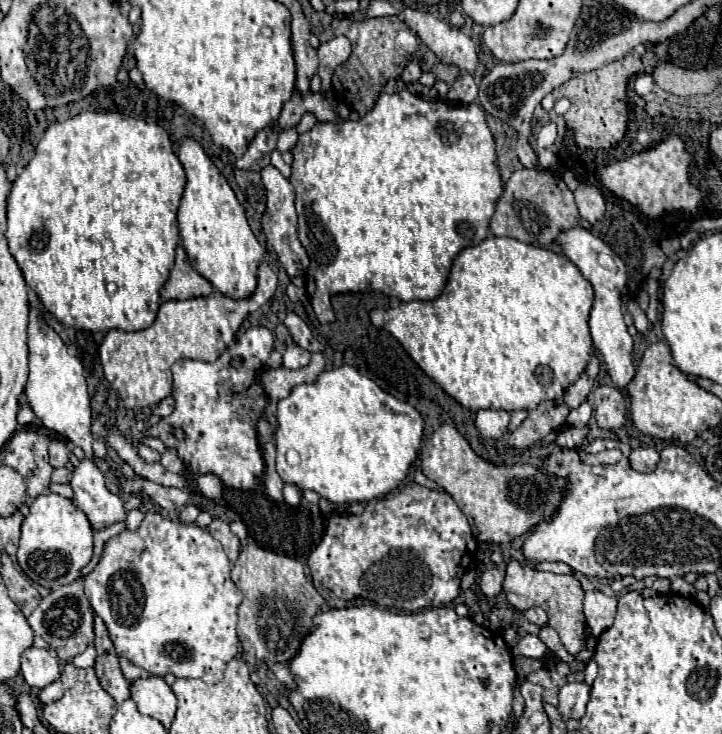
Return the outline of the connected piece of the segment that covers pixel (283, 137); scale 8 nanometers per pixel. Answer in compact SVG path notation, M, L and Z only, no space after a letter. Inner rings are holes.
M283 130L281 134L279 134L279 140L277 140L277 150L279 152L285 152L285 150L291 150L293 146L295 146L295 142L297 142L297 130Z

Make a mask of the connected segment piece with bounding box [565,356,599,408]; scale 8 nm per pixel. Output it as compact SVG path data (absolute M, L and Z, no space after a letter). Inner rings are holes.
M593 356L591 362L587 364L585 372L581 374L581 378L573 386L569 386L569 390L565 392L565 404L569 408L577 408L581 402L587 400L587 394L591 392L597 374L599 374L599 360L597 360L597 356Z

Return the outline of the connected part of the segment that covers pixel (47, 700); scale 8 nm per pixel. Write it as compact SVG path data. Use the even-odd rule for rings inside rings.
M55 680L55 682L49 684L49 686L45 686L45 688L39 692L39 700L41 700L43 704L51 704L51 702L59 700L61 696L63 696L63 686L61 686L59 680Z

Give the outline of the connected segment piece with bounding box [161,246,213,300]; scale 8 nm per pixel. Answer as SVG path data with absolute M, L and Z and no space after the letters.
M177 246L175 266L161 290L161 300L189 300L189 298L211 296L211 294L213 294L213 286L209 284L209 280L205 280L189 264L183 246Z

